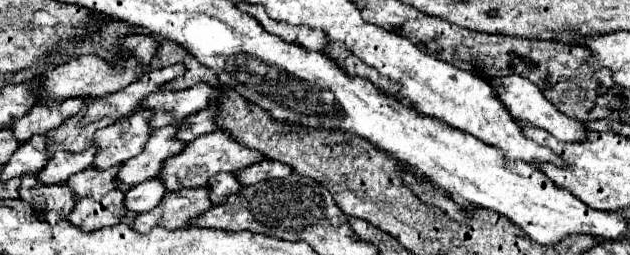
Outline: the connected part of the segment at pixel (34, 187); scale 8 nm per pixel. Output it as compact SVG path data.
M35 173L23 175L21 177L21 187L19 187L19 197L29 201L49 223L57 223L57 219L65 219L75 203L77 195L67 183L59 185L45 185L37 179Z

